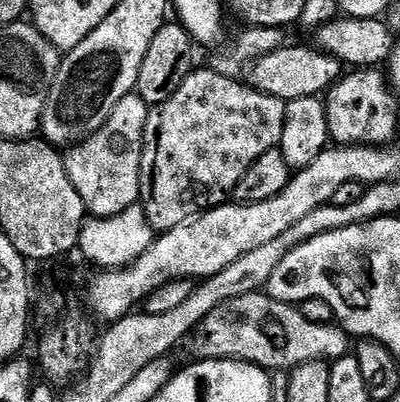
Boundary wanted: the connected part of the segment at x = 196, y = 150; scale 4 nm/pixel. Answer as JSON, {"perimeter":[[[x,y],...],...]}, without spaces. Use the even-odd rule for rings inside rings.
{"perimeter":[[[199,66],[189,74],[189,78],[185,78],[185,82],[181,82],[177,94],[148,111],[147,125],[143,131],[139,200],[147,223],[156,233],[169,232],[211,208],[228,203],[235,187],[249,170],[251,160],[247,157],[252,152],[255,156],[260,156],[278,145],[285,126],[286,103],[276,96],[270,96],[268,92],[256,92],[246,83],[243,84],[238,84],[211,68]],[[254,128],[255,149],[251,152],[251,131]]]}

